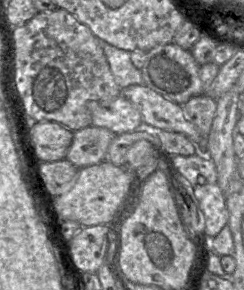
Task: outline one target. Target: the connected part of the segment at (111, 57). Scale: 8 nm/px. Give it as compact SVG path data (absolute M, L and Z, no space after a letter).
M102 40L102 49L107 58L115 82L122 89L133 84L144 84L141 69L134 66L130 53Z

